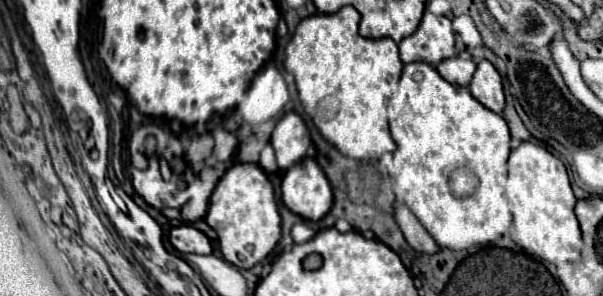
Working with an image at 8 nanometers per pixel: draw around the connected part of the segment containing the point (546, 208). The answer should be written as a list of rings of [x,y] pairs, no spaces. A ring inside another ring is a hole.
[[[522,143],[512,149],[508,159],[506,197],[514,215],[512,239],[530,255],[550,263],[578,261],[582,249],[582,231],[574,213],[576,197],[564,163],[534,143]]]

